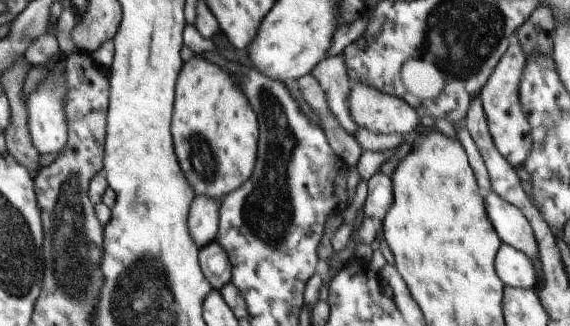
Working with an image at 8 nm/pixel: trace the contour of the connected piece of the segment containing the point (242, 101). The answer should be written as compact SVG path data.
M202 57L186 61L178 75L172 135L180 167L194 193L200 197L222 201L228 193L242 187L254 173L258 117L236 79Z

